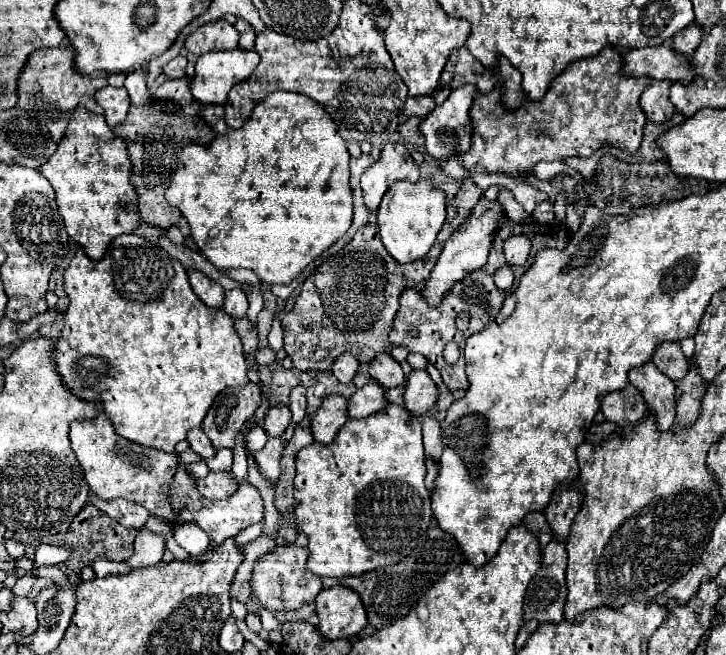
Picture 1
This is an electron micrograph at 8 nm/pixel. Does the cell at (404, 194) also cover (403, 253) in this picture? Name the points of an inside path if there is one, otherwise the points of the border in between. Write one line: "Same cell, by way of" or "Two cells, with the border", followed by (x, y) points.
Same cell, by way of (400, 224)

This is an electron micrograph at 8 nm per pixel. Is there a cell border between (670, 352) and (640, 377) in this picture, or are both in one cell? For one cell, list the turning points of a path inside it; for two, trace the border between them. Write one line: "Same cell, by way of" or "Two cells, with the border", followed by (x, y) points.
Two cells, with the border (652, 361), (658, 367), (658, 370), (662, 371), (662, 374), (666, 374), (666, 376), (670, 378), (672, 382), (675, 383)

